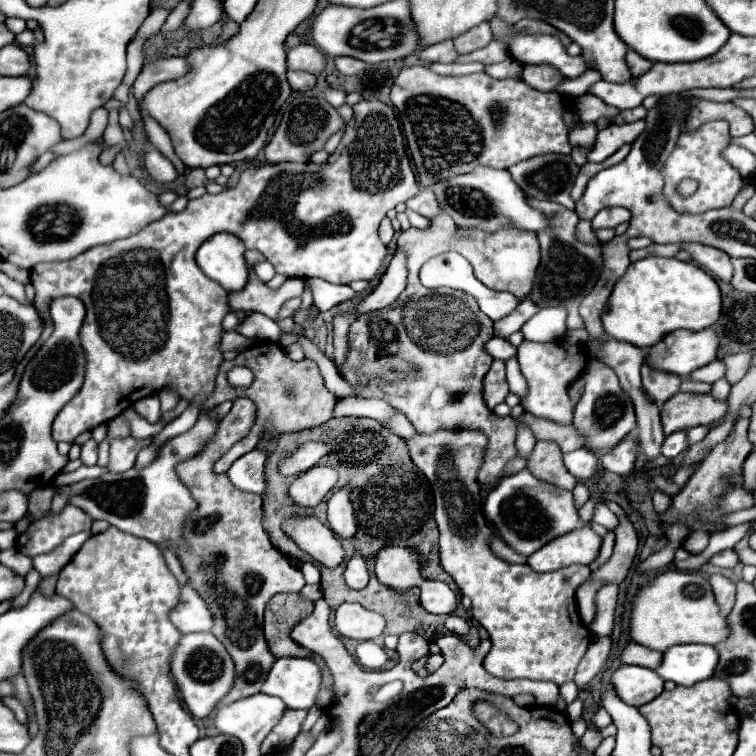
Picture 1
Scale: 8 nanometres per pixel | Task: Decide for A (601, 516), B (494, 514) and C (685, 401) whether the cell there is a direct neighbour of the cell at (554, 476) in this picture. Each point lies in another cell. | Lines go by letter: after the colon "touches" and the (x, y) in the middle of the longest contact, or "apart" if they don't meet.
A: apart
B: touches (547, 482)
C: apart

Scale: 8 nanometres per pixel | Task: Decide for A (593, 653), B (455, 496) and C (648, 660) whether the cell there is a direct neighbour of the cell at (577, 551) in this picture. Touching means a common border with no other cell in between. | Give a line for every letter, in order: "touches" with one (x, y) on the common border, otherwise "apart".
A: apart
B: touches (556, 568)
C: apart

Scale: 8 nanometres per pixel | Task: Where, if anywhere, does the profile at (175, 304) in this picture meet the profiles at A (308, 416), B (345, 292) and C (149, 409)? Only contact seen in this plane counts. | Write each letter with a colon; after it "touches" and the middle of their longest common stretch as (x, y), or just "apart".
A: touches (214, 384)
B: touches (326, 280)
C: touches (145, 396)

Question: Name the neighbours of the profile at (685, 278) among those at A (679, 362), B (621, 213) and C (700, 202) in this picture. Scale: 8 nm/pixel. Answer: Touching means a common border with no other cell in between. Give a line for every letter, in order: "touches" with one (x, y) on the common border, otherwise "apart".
A: touches (676, 330)
B: apart
C: apart

